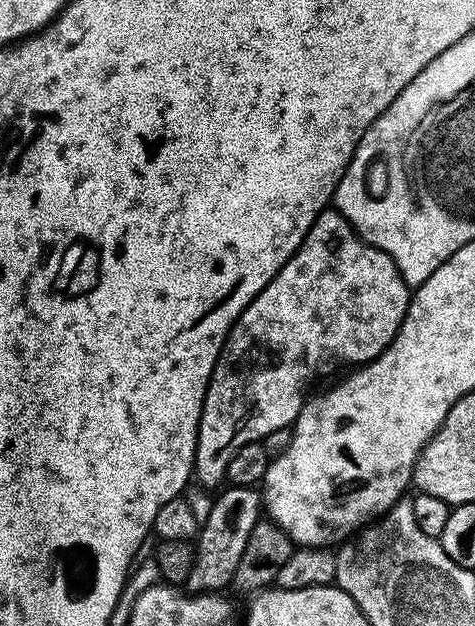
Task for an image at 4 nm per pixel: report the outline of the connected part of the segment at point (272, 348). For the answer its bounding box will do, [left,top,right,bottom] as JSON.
[194,208,411,488]

